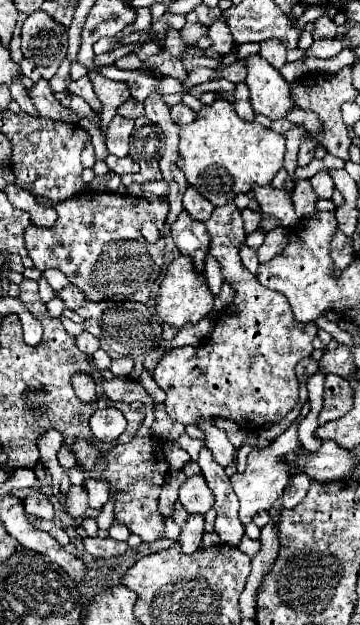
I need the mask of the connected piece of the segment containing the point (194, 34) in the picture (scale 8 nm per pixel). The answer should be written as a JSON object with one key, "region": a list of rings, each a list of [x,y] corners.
{"region":[[[187,24],[183,30],[181,30],[181,36],[183,36],[183,43],[185,45],[194,44],[197,39],[201,38],[201,36],[205,36],[209,30],[209,27],[205,24]]]}

